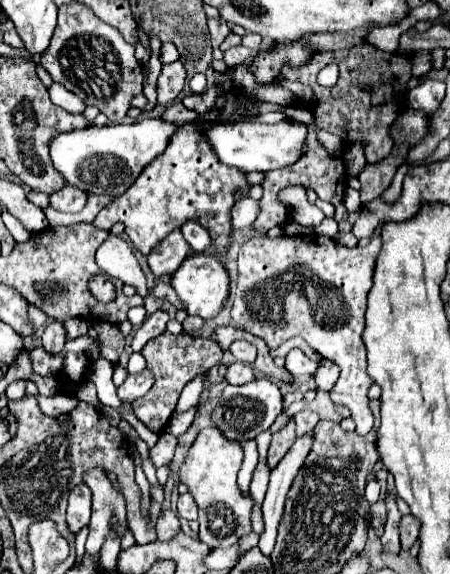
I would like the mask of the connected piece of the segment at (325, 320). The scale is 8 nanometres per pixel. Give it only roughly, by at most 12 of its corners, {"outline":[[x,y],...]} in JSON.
{"outline":[[241,246],[231,316],[341,368],[331,400],[373,428],[361,332],[381,248]]}

